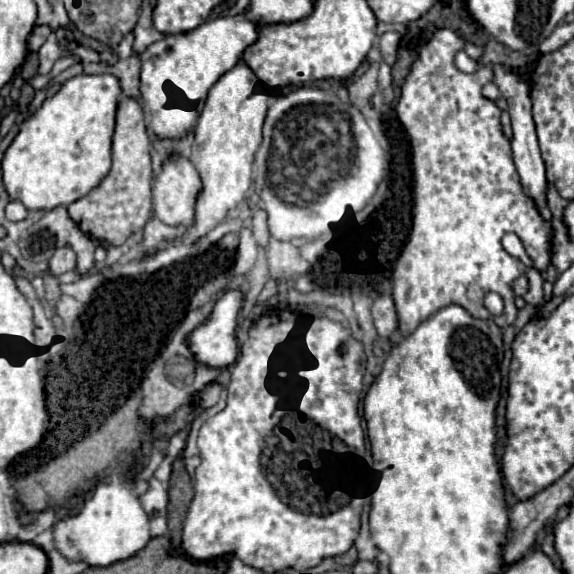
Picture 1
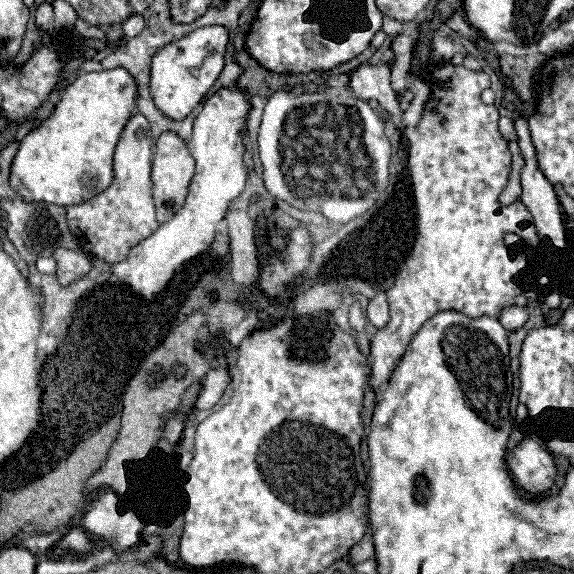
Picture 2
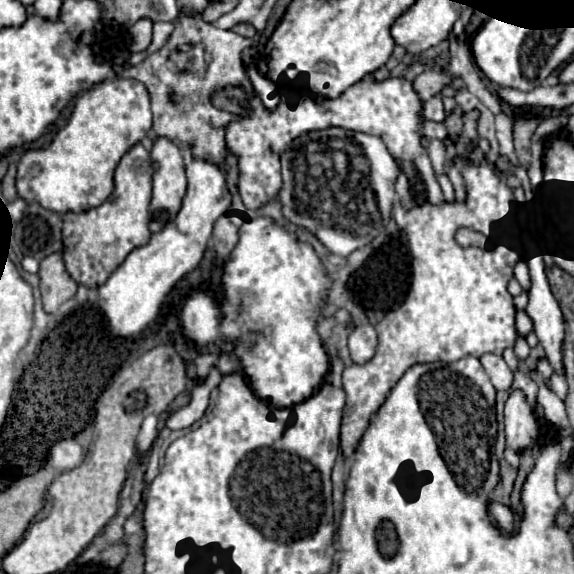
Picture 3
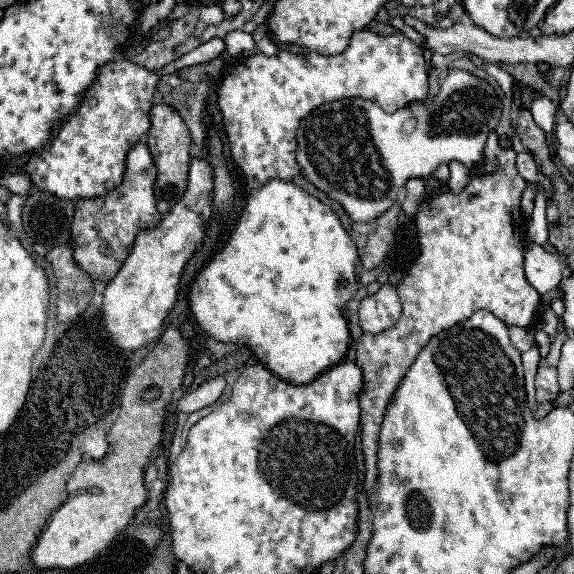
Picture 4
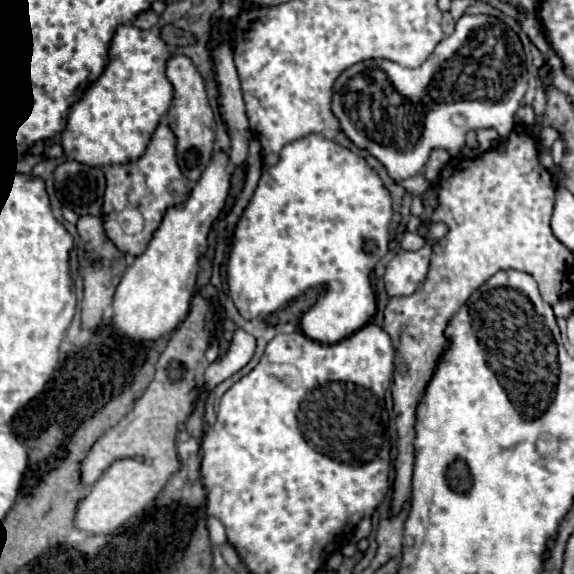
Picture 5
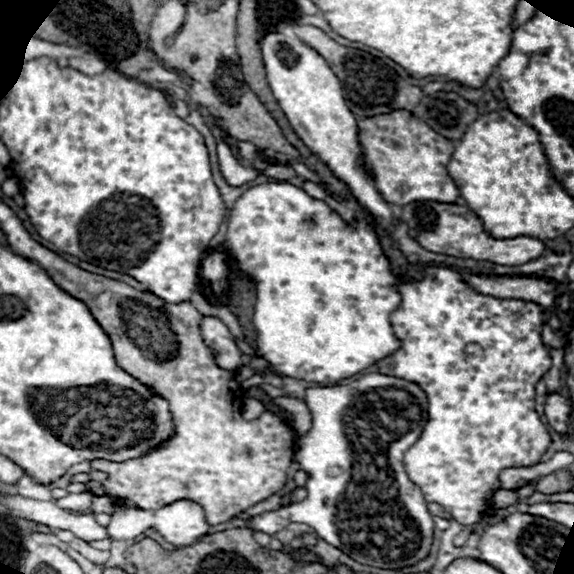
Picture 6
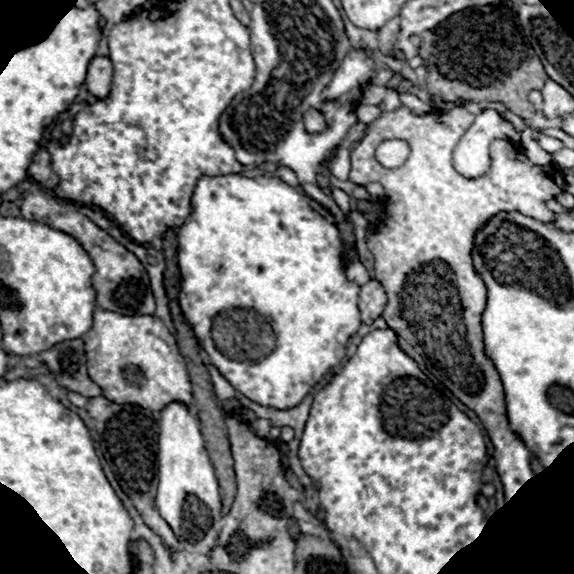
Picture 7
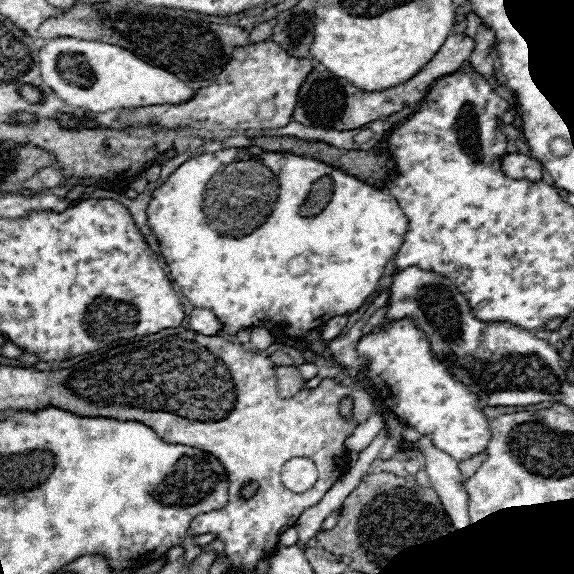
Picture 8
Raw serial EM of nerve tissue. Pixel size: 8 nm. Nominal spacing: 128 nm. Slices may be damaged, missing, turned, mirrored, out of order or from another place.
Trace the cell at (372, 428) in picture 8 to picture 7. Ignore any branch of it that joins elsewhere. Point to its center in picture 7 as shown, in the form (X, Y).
(367, 113)

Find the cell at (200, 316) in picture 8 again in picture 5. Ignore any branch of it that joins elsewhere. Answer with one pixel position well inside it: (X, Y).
(407, 271)

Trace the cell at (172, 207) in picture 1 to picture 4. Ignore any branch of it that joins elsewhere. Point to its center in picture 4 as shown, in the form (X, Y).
(169, 141)

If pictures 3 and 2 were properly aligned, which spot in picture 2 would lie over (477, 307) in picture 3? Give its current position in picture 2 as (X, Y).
(490, 263)

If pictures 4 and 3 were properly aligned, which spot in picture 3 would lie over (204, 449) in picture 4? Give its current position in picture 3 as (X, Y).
(177, 469)

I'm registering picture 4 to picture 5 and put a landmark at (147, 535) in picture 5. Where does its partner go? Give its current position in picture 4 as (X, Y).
(105, 566)

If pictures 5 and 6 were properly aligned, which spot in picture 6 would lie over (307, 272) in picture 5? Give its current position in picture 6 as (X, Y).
(270, 268)

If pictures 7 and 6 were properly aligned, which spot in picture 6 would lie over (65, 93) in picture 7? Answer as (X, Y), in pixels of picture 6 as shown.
(570, 368)

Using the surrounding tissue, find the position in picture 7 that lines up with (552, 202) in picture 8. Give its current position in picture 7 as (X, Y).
(122, 48)

